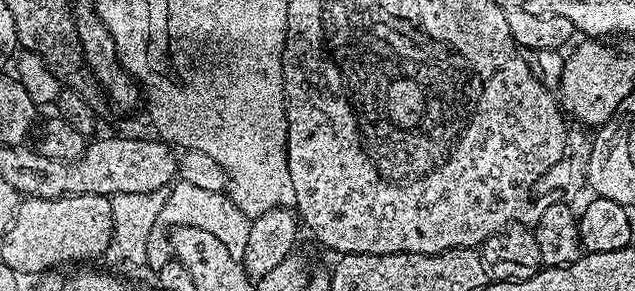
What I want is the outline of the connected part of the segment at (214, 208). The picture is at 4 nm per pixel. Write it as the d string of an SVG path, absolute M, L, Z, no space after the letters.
M175 182L171 186L168 201L160 210L146 241L147 268L151 272L160 271L166 265L166 261L172 257L171 232L178 226L206 230L226 246L231 256L241 258L249 240L251 220L234 205L232 199L225 192L197 188L189 182Z

